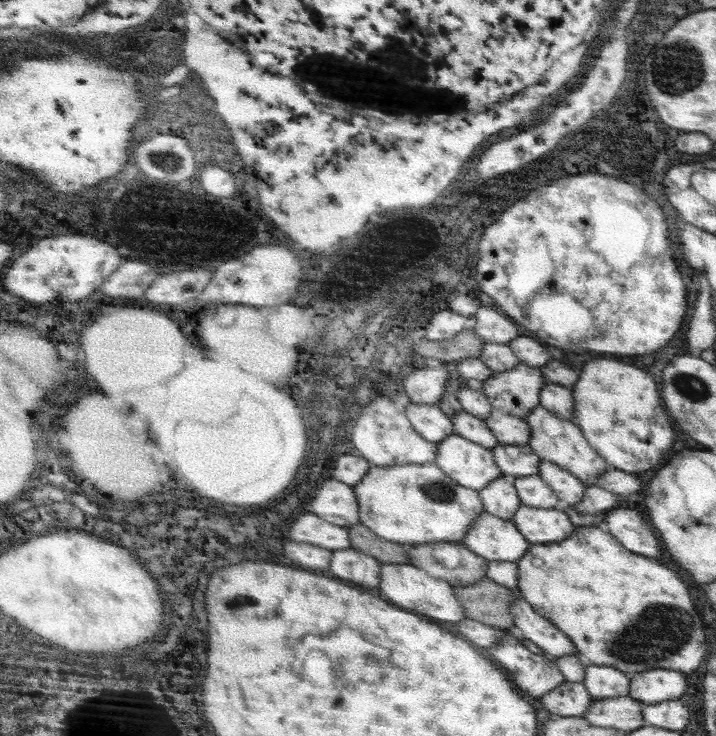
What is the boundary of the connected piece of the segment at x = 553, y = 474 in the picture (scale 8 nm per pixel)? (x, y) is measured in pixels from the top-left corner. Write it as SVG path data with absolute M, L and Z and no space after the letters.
M539 462L537 478L545 482L545 486L551 490L551 494L557 500L563 500L567 504L581 502L583 492L587 488L581 480L577 480L571 474L567 474L565 470L557 468L553 462Z

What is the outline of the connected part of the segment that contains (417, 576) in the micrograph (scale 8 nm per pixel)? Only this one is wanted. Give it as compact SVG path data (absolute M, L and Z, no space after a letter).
M381 562L379 564L379 586L381 596L385 596L393 606L399 606L403 610L411 610L413 614L421 614L425 618L433 618L435 622L443 622L443 624L453 624L465 618L463 610L457 606L455 596L453 596L453 588L451 584L439 580L439 578L431 578L427 572L423 572L417 566L407 564L391 564L391 562Z

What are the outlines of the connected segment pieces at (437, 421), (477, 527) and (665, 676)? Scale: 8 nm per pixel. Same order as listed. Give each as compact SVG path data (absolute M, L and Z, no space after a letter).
M409 402L405 406L405 416L411 424L411 428L427 442L437 444L445 436L453 434L453 424L443 410L429 404L413 404Z
M481 512L469 524L459 544L487 562L517 562L529 548L529 542L521 538L511 520L507 522L489 512Z
M645 670L643 674L629 674L629 698L639 704L657 704L681 700L685 690L685 676L677 670Z

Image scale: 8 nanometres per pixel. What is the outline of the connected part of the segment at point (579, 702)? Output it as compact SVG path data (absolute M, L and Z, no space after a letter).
M563 682L563 684L555 686L551 692L543 694L543 698L539 698L539 702L541 702L543 710L549 712L549 716L581 718L591 704L591 696L587 694L587 690L581 682Z

